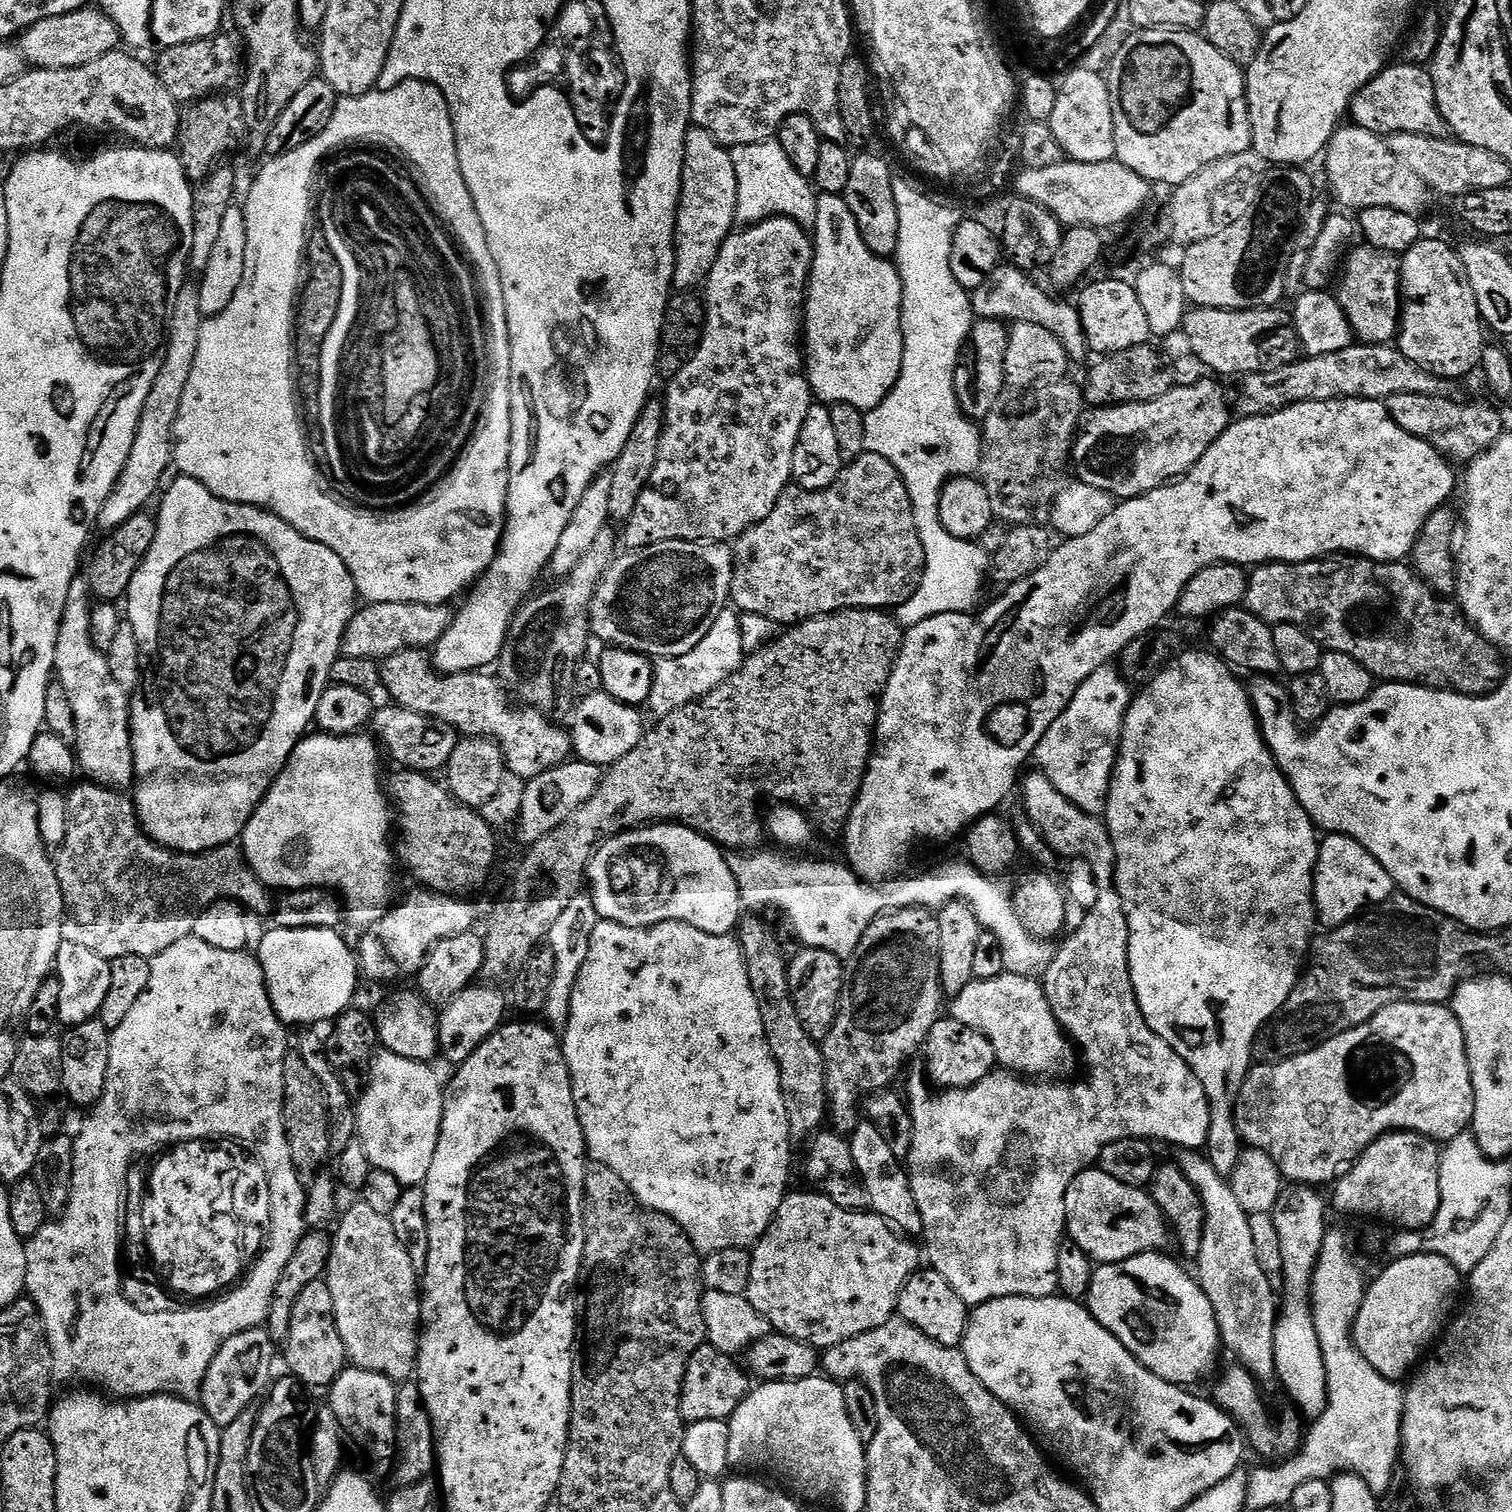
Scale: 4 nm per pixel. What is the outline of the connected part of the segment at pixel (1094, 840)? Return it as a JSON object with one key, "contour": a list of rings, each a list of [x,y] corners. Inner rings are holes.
{"contour":[[[1033,770],[1032,773],[1025,775],[1022,780],[1022,788],[1024,784],[1024,812],[1026,815],[1027,823],[1031,824],[1037,832],[1040,833],[1043,843],[1045,845],[1049,844],[1058,855],[1064,856],[1063,858],[1071,858],[1073,860],[1085,860],[1090,862],[1090,870],[1094,870],[1094,878],[1096,879],[1096,885],[1098,886],[1098,902],[1094,902],[1094,906],[1090,906],[1083,913],[1084,916],[1080,920],[1080,925],[1073,930],[1072,933],[1069,931],[1067,935],[1063,937],[1064,945],[1059,945],[1056,948],[1056,957],[1050,962],[1050,966],[1042,974],[1042,983],[1044,985],[1044,993],[1046,998],[1050,1002],[1050,1010],[1056,1016],[1057,1022],[1059,1022],[1060,1027],[1064,1029],[1069,1040],[1072,1041],[1073,1045],[1078,1049],[1079,1055],[1080,1052],[1084,1055],[1084,1064],[1088,1067],[1088,1073],[1085,1074],[1084,1080],[1080,1080],[1077,1084],[1060,1084],[1064,1082],[1041,1082],[1036,1078],[1025,1078],[1017,1073],[1009,1072],[1007,1070],[994,1070],[986,1078],[982,1078],[974,1086],[969,1088],[949,1088],[947,1090],[937,1091],[935,1094],[937,1096],[928,1096],[928,1088],[930,1089],[930,1084],[923,1075],[912,1076],[908,1080],[908,1094],[906,1093],[906,1103],[908,1107],[908,1112],[912,1116],[913,1122],[913,1142],[910,1146],[910,1154],[908,1155],[906,1161],[906,1167],[908,1169],[908,1181],[910,1186],[914,1190],[914,1202],[918,1202],[918,1214],[922,1214],[922,1226],[924,1227],[922,1233],[922,1243],[923,1251],[926,1253],[926,1260],[930,1263],[931,1271],[942,1274],[942,1278],[946,1278],[946,1282],[950,1282],[950,1286],[954,1286],[954,1294],[958,1294],[958,1298],[962,1298],[962,1302],[969,1306],[975,1306],[978,1304],[985,1304],[991,1300],[997,1300],[1003,1296],[1050,1296],[1053,1295],[1059,1289],[1060,1283],[1058,1282],[1058,1250],[1060,1245],[1066,1236],[1066,1225],[1068,1219],[1066,1218],[1066,1190],[1070,1190],[1070,1182],[1074,1182],[1074,1178],[1078,1174],[1082,1174],[1088,1168],[1093,1167],[1099,1161],[1102,1150],[1106,1146],[1110,1146],[1110,1142],[1118,1142],[1122,1138],[1134,1138],[1135,1140],[1146,1140],[1149,1142],[1157,1142],[1156,1140],[1161,1140],[1164,1144],[1173,1144],[1173,1149],[1179,1150],[1182,1148],[1191,1148],[1193,1150],[1200,1150],[1207,1145],[1208,1142],[1208,1131],[1210,1130],[1210,1108],[1208,1106],[1208,1099],[1206,1094],[1202,1090],[1202,1082],[1197,1076],[1192,1073],[1190,1066],[1182,1058],[1178,1058],[1178,1054],[1171,1048],[1170,1045],[1162,1038],[1158,1038],[1158,1034],[1154,1034],[1154,1030],[1150,1030],[1150,1026],[1146,1022],[1146,1018],[1142,1014],[1142,1010],[1138,1006],[1138,998],[1134,994],[1134,986],[1130,982],[1130,966],[1128,965],[1128,923],[1126,922],[1126,916],[1124,914],[1124,903],[1122,898],[1118,894],[1116,889],[1116,855],[1114,854],[1114,846],[1112,845],[1112,839],[1108,833],[1108,826],[1104,823],[1103,819],[1100,816],[1092,816],[1088,812],[1083,812],[1078,806],[1074,806],[1074,802],[1070,802],[1066,798],[1062,798],[1062,794],[1058,794],[1058,790],[1054,790],[1054,786],[1050,782],[1050,778],[1046,778],[1044,773],[1039,770]]]}

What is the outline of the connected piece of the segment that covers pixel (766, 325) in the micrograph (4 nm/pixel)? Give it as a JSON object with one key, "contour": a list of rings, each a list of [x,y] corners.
{"contour":[[[772,216],[769,220],[759,220],[756,224],[749,224],[741,227],[739,230],[733,231],[731,236],[726,238],[726,242],[722,246],[722,250],[718,250],[718,258],[714,262],[714,266],[710,270],[707,280],[702,285],[702,296],[705,301],[711,302],[716,300],[706,312],[706,327],[703,336],[700,337],[698,347],[685,359],[682,370],[678,370],[678,374],[672,380],[667,381],[666,388],[668,393],[662,396],[664,402],[664,429],[662,430],[662,438],[658,442],[658,462],[654,462],[654,474],[650,474],[650,482],[646,486],[646,490],[642,490],[642,498],[638,498],[638,506],[634,506],[634,514],[630,514],[630,518],[623,525],[624,536],[622,532],[622,540],[628,543],[627,547],[632,550],[639,550],[657,544],[658,542],[670,542],[671,540],[699,540],[701,542],[732,542],[736,537],[742,535],[747,528],[754,526],[758,522],[762,522],[762,518],[766,518],[766,514],[770,514],[770,510],[774,510],[774,506],[778,502],[778,498],[784,493],[784,489],[789,487],[792,480],[792,467],[794,466],[794,446],[798,446],[798,434],[802,434],[802,422],[806,422],[806,410],[810,410],[810,406],[814,403],[812,395],[812,387],[808,384],[806,375],[806,360],[802,355],[802,317],[804,314],[804,301],[808,290],[808,270],[812,266],[813,256],[813,237],[810,235],[809,229],[803,224],[799,224],[797,220],[791,220],[788,216]]]}

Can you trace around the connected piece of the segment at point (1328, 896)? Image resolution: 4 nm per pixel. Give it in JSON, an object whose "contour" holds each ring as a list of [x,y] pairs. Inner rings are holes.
{"contour":[[[1328,834],[1320,840],[1316,870],[1312,878],[1312,895],[1316,902],[1316,919],[1321,929],[1342,926],[1361,912],[1386,902],[1394,895],[1394,885],[1386,866],[1374,858],[1354,838]]]}

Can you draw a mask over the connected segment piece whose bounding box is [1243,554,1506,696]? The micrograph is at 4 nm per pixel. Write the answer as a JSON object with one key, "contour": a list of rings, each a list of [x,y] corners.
{"contour":[[[1355,554],[1297,564],[1265,562],[1251,569],[1243,607],[1269,625],[1293,624],[1306,630],[1327,651],[1350,654],[1380,682],[1423,684],[1463,696],[1486,696],[1503,680],[1506,671],[1501,653],[1465,620],[1459,603],[1437,596],[1404,562],[1366,560]]]}

